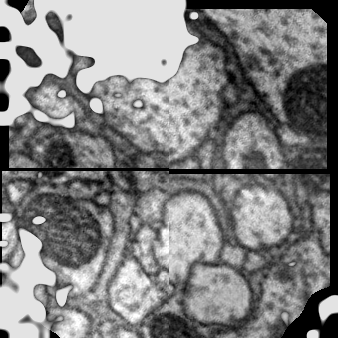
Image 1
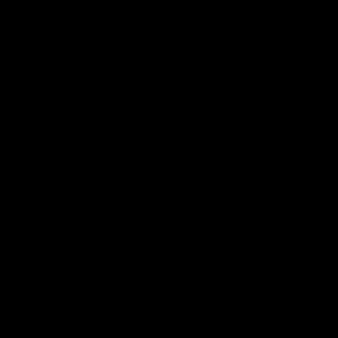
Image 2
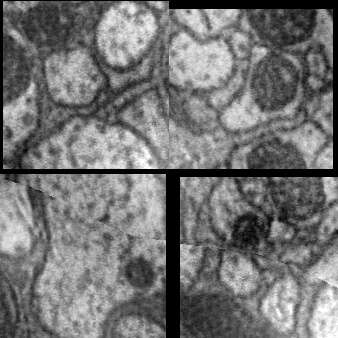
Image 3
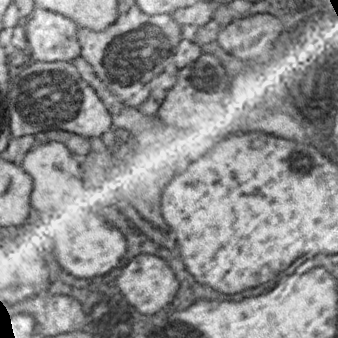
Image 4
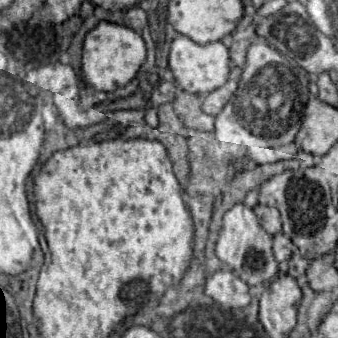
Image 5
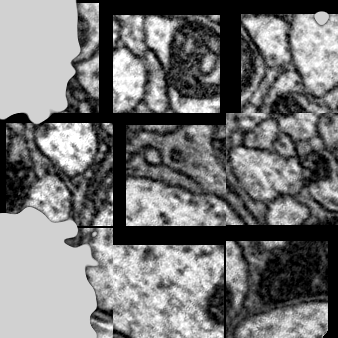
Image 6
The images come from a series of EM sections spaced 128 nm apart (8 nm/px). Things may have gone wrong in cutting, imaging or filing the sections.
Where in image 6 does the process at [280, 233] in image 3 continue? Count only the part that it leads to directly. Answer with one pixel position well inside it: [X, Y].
[285, 145]

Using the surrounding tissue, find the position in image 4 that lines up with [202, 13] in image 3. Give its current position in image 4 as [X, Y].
[9, 194]

